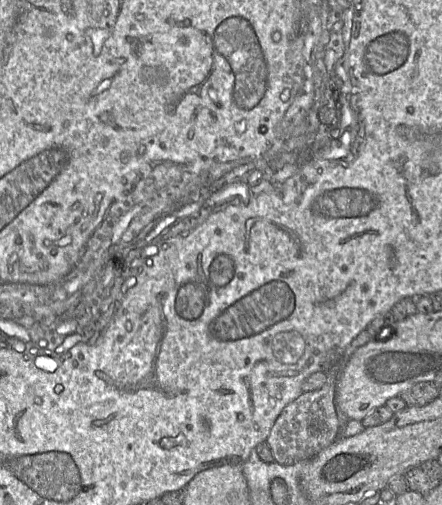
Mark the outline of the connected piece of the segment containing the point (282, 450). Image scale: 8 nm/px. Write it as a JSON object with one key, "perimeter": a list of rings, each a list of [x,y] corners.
{"perimeter":[[[337,363],[327,372],[327,381],[322,388],[303,392],[282,410],[266,440],[276,463],[288,466],[312,459],[340,438],[340,421],[335,404],[335,388],[339,370]]]}

